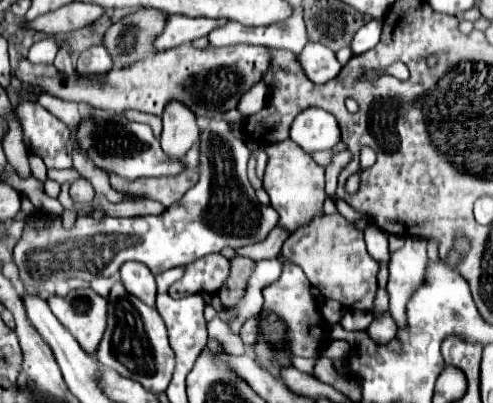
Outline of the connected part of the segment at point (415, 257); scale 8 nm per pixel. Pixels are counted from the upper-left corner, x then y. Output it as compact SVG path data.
M409 236L401 250L391 252L389 260L389 312L399 324L405 326L405 304L409 296L415 292L417 284L423 280L423 272L427 269L427 240Z

